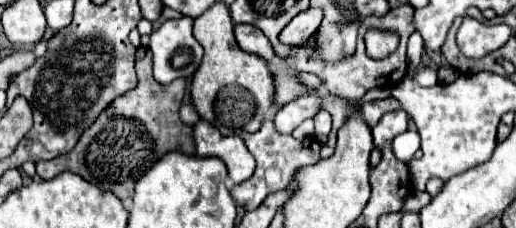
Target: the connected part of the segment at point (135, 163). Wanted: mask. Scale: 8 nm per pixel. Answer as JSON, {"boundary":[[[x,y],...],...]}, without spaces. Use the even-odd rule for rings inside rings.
{"boundary":[[[138,47],[136,51],[136,73],[138,85],[126,95],[114,99],[100,113],[94,125],[82,133],[70,153],[36,163],[36,173],[42,179],[52,179],[62,171],[78,173],[88,183],[104,191],[112,191],[124,203],[124,207],[130,209],[134,183],[148,167],[176,149],[184,151],[186,155],[194,155],[192,127],[184,125],[178,117],[180,103],[186,93],[186,79],[178,79],[178,85],[160,85],[152,77],[152,53],[144,47]]]}

